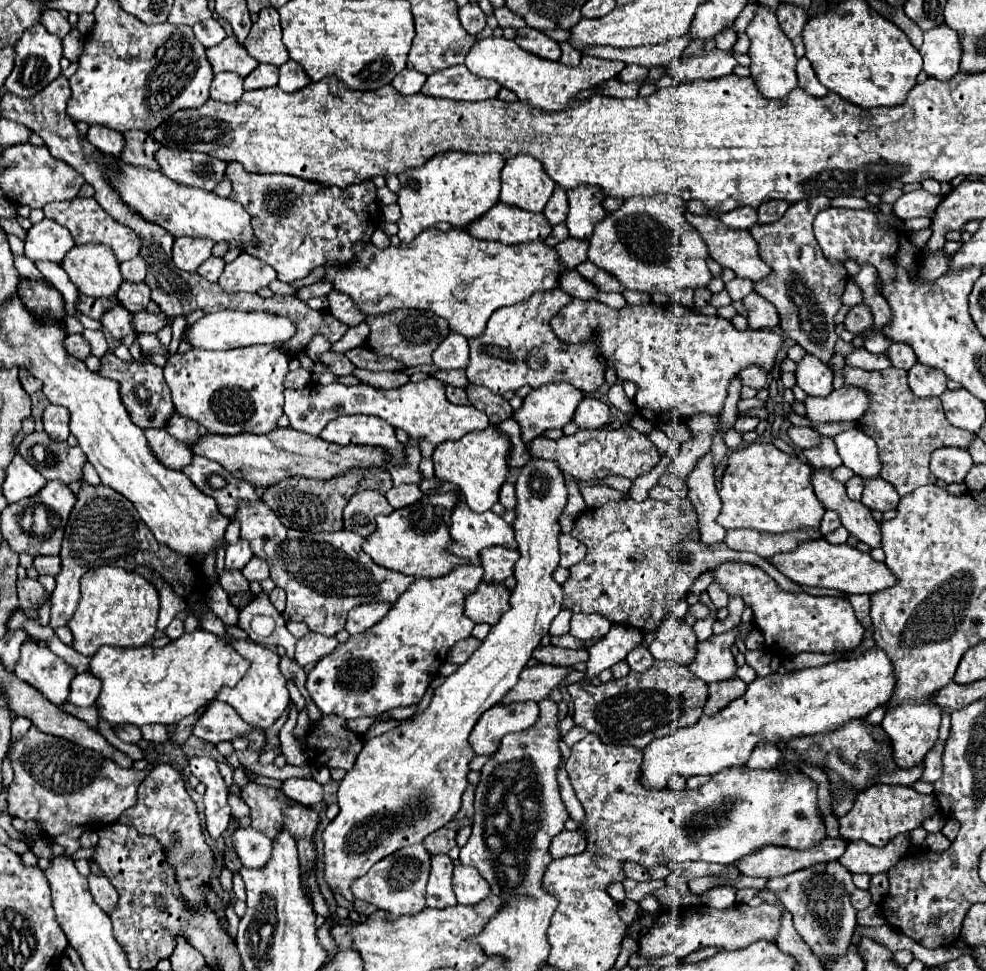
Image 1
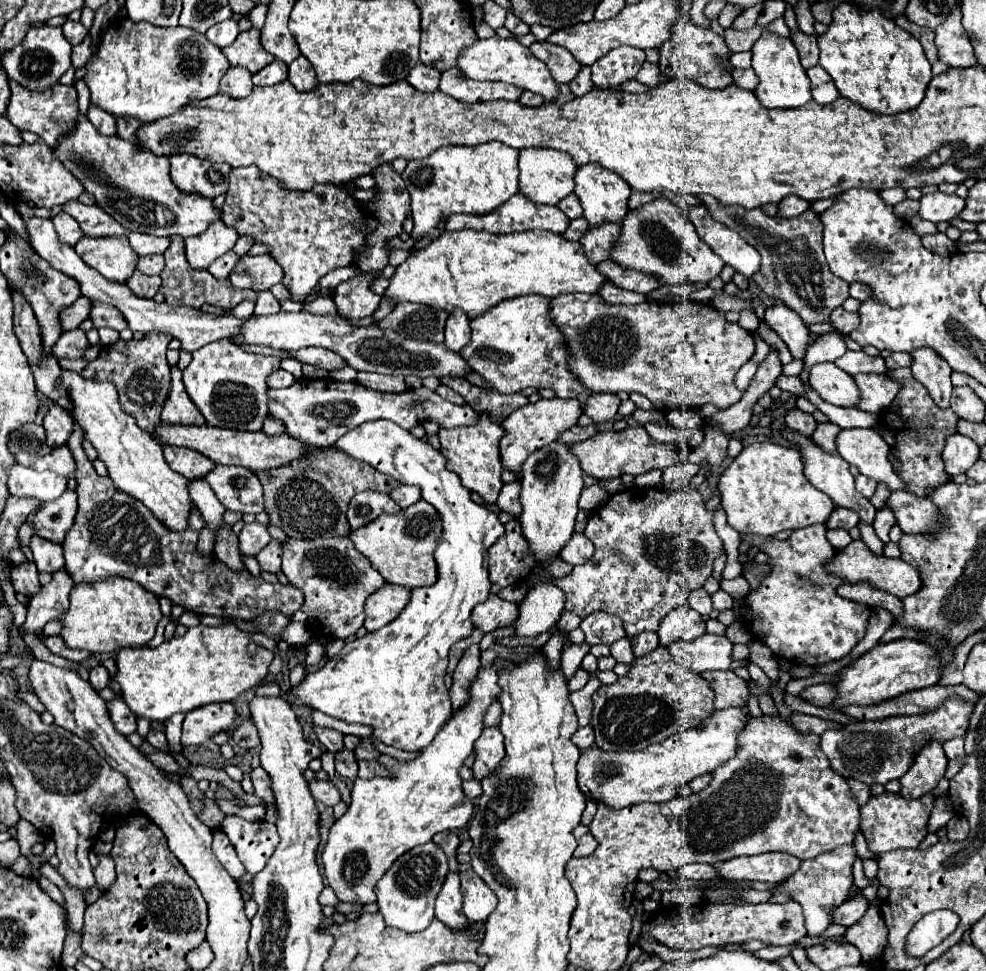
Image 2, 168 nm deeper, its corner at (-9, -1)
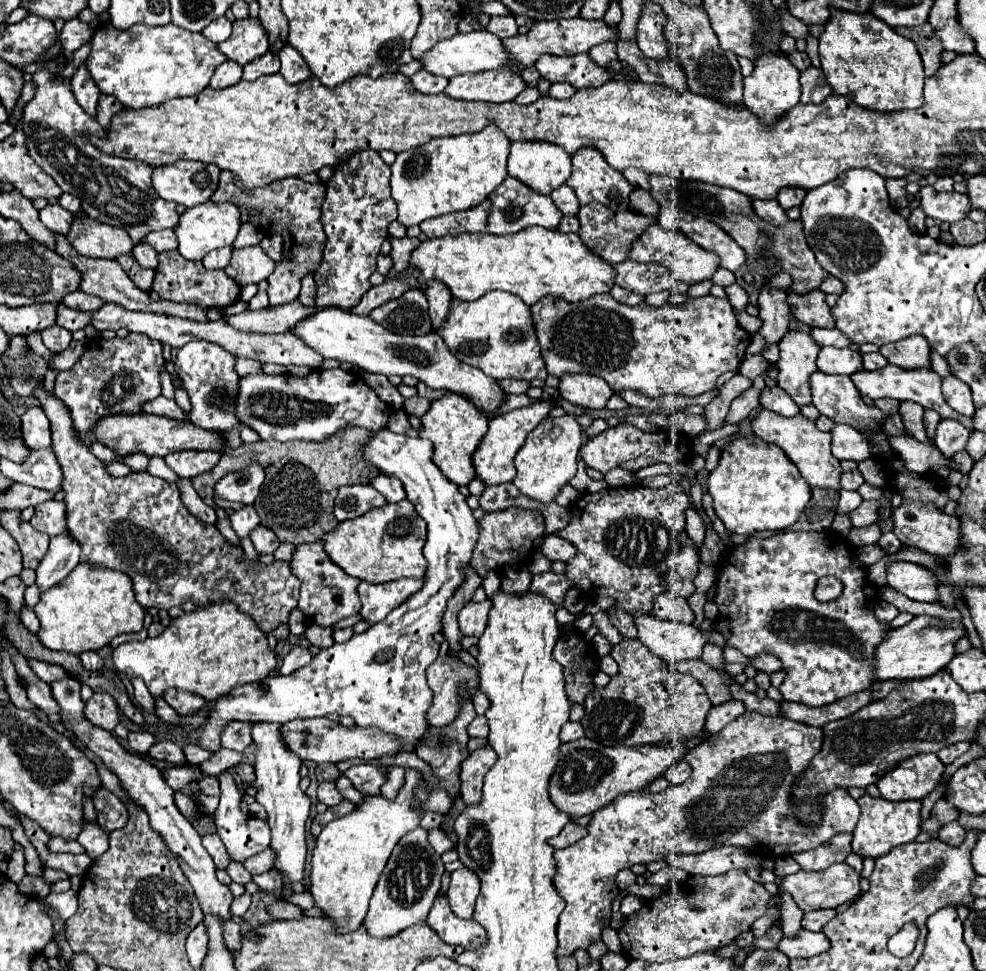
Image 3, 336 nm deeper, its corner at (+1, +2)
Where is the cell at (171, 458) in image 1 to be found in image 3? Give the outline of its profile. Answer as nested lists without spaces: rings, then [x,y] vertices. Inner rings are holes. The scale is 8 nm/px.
[[[184,450],[184,452],[172,452],[166,458],[166,464],[182,478],[194,478],[198,474],[204,474],[208,470],[212,470],[218,460],[220,460],[220,452],[214,450]]]

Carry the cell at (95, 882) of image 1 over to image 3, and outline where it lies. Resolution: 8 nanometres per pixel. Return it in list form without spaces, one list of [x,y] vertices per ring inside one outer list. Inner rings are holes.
[[[84,822],[82,832],[78,834],[78,842],[86,848],[86,854],[96,860],[108,850],[108,832],[102,830],[98,822]]]

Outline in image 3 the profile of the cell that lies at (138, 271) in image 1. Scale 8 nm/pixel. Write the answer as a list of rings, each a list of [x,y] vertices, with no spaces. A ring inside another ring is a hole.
[[[138,244],[134,250],[132,250],[136,262],[144,268],[156,268],[158,266],[158,252],[154,248],[150,248],[148,244]]]

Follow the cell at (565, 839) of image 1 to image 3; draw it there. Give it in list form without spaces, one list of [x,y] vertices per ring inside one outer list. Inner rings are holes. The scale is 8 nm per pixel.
[[[568,822],[558,836],[550,838],[550,844],[552,844],[554,848],[566,848],[566,846],[578,842],[580,838],[584,838],[586,834],[588,834],[588,830],[586,830],[584,826],[576,824],[576,822]]]

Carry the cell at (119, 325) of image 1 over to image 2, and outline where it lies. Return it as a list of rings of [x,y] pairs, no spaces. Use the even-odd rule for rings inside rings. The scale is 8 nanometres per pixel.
[[[92,303],[90,319],[92,319],[92,323],[94,323],[96,329],[100,329],[100,327],[110,327],[110,329],[122,331],[122,329],[128,327],[124,315],[122,315],[116,307],[112,307],[112,305],[108,305],[108,303]]]

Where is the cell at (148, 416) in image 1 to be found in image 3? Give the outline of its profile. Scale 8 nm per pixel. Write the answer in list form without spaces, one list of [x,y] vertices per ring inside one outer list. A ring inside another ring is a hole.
[[[128,334],[126,338],[112,338],[112,340],[104,340],[104,338],[92,338],[86,342],[86,350],[80,356],[80,360],[66,372],[60,372],[56,376],[56,386],[54,386],[54,394],[58,396],[58,400],[62,400],[62,404],[66,404],[66,408],[70,408],[70,416],[74,420],[74,426],[80,432],[90,432],[92,426],[108,416],[108,414],[138,414],[142,404],[146,400],[158,398],[160,396],[160,370],[166,364],[164,356],[162,356],[162,344],[158,344],[156,340],[146,338],[144,334]]]

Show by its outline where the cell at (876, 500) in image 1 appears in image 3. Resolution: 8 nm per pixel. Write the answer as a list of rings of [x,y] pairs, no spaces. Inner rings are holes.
[[[902,502],[902,506],[892,512],[892,520],[894,520],[894,534],[902,544],[916,546],[920,550],[926,550],[942,558],[952,556],[954,552],[958,552],[958,548],[962,548],[962,530],[960,530],[958,518],[940,512],[934,504]]]

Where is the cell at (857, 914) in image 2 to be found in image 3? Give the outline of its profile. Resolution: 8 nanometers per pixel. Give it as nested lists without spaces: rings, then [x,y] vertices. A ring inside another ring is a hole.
[[[814,910],[814,912],[806,912],[804,918],[802,918],[802,928],[812,930],[812,932],[818,932],[834,916],[836,916],[836,910]]]

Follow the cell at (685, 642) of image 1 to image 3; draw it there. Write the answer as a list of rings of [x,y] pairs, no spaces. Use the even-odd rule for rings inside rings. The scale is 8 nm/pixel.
[[[662,592],[662,596],[654,600],[652,614],[662,620],[676,620],[676,622],[686,622],[686,624],[694,622],[694,612],[690,610],[688,602],[682,600],[682,596],[674,592]]]

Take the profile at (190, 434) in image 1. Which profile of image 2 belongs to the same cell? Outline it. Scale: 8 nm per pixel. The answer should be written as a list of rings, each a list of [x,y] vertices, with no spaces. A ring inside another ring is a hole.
[[[172,365],[170,371],[172,389],[164,403],[162,421],[166,425],[206,425],[204,417],[200,415],[200,411],[194,407],[194,403],[190,401],[184,391],[182,373],[180,373],[178,365]]]

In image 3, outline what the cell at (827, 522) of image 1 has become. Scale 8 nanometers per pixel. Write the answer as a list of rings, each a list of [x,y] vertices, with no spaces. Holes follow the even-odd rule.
[[[842,490],[840,492],[840,504],[838,504],[838,514],[850,514],[854,508],[858,508],[862,502],[862,496],[858,492]]]

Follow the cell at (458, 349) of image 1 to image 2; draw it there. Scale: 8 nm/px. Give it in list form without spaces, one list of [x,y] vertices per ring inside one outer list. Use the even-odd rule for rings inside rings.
[[[456,309],[454,313],[450,313],[450,319],[446,323],[446,339],[444,345],[448,347],[448,351],[460,351],[462,347],[466,347],[470,343],[470,321],[464,315],[464,311]]]

